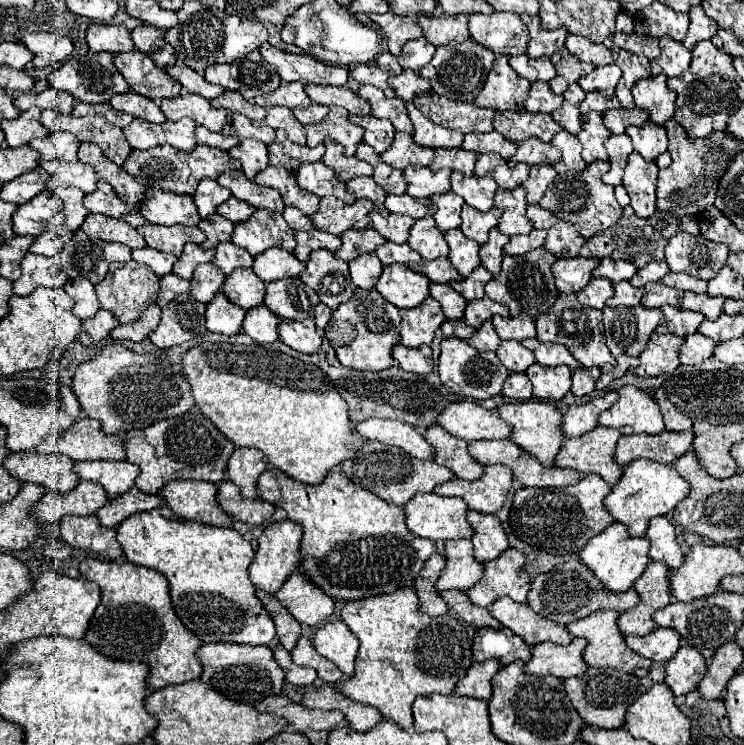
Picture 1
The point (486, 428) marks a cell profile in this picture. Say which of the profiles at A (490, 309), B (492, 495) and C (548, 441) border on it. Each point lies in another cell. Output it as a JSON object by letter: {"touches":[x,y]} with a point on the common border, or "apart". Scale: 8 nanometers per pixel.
{"A":"apart","B":"apart","C":{"touches":[505,421]}}

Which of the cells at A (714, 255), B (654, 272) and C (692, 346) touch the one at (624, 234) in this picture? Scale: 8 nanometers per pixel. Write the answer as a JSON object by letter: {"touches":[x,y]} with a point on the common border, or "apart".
{"A":{"touches":[674,235]},"B":{"touches":[649,262]},"C":"apart"}

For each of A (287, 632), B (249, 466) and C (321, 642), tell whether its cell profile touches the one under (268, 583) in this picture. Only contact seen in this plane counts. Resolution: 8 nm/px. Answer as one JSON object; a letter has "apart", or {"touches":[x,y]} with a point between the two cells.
{"A":{"touches":[265,591]},"B":"apart","C":"apart"}

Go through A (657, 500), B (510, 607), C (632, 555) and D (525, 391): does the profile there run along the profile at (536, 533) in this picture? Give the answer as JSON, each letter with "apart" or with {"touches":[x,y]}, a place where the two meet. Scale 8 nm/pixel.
{"A":{"touches":[606,507]},"B":"apart","C":{"touches":[595,535]},"D":"apart"}

